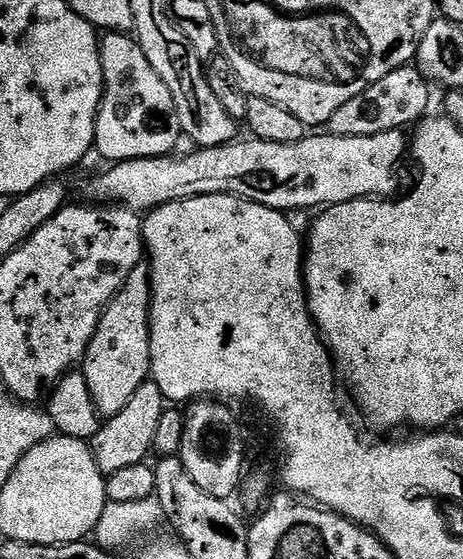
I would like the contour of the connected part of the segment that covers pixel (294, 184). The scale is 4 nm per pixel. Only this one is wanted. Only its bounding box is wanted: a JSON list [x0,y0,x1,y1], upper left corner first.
[89,130,407,211]

